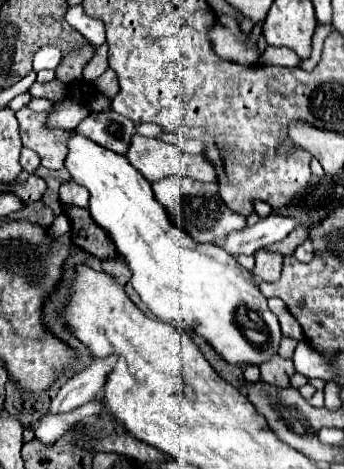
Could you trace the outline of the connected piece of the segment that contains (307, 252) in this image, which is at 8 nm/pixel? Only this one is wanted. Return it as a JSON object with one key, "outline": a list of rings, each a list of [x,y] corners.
{"outline":[[[303,242],[303,244],[295,250],[295,258],[297,258],[299,262],[309,262],[309,260],[313,260],[313,256],[315,256],[315,250],[313,250],[313,244],[311,244],[311,242]]]}

